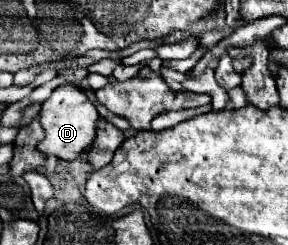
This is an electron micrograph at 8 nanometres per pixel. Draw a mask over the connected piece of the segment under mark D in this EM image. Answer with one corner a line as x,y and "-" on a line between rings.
74,85
58,87
42,103
42,109
40,109
44,141
40,141
38,149
46,155
54,155
58,159
72,161
92,145
92,141
96,137
96,121
98,121
98,111
82,89
78,89

